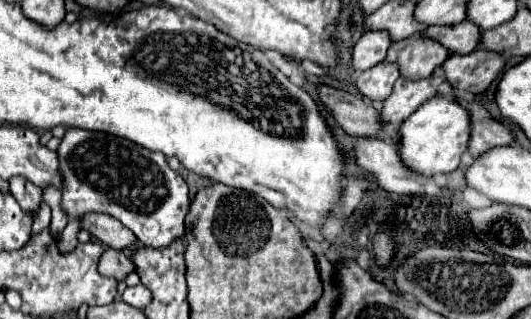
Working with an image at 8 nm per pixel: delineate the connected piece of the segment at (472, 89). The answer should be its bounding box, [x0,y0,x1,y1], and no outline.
[443,47,505,93]

